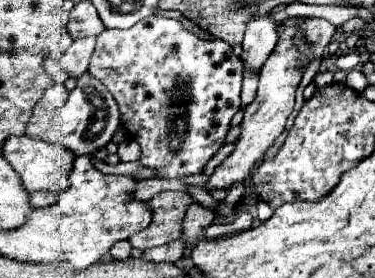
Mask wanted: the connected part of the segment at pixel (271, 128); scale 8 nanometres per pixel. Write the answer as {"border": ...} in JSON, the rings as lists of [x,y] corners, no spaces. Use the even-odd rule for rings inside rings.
{"border":[[[287,17],[283,23],[277,25],[279,41],[277,41],[275,51],[265,61],[265,65],[259,73],[259,89],[257,89],[255,101],[249,107],[245,107],[245,119],[241,123],[241,135],[235,143],[235,151],[209,177],[209,187],[227,189],[229,185],[249,177],[251,171],[257,167],[257,163],[263,159],[265,151],[283,133],[285,121],[295,105],[295,91],[303,77],[303,71],[299,69],[299,63],[301,63],[299,49],[295,47],[295,41],[293,41],[293,37],[305,37],[305,33],[301,29],[301,21],[303,21],[303,17]]]}

